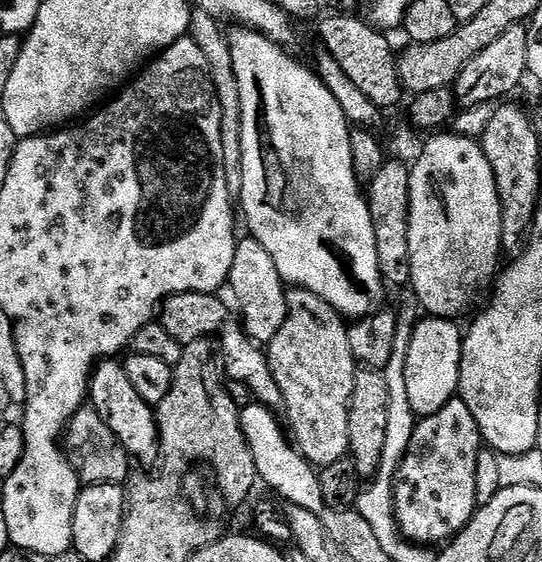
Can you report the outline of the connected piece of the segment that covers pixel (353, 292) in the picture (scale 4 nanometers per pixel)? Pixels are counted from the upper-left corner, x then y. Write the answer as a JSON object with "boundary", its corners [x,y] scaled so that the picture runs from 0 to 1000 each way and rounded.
{"boundary":[[[454,52],[428,53],[423,68],[430,130],[437,130],[437,158],[445,158],[445,383],[456,388],[461,423],[489,436],[524,505],[592,528],[635,569],[672,568],[705,541],[710,505],[696,472],[688,386],[681,386],[672,335],[653,311],[642,212],[581,126],[535,105],[524,85]]]}

